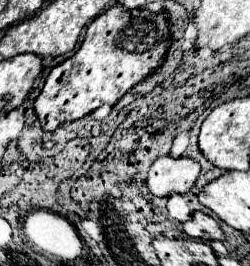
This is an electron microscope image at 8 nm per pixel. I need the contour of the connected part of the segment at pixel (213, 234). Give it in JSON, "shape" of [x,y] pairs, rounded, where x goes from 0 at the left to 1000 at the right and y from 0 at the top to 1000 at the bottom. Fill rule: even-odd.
{"shape":[[[772,797],[772,820],[756,835],[732,835],[732,865],[740,865],[748,887],[796,895],[796,902],[820,902],[820,910],[900,895],[884,850],[820,797]]]}

